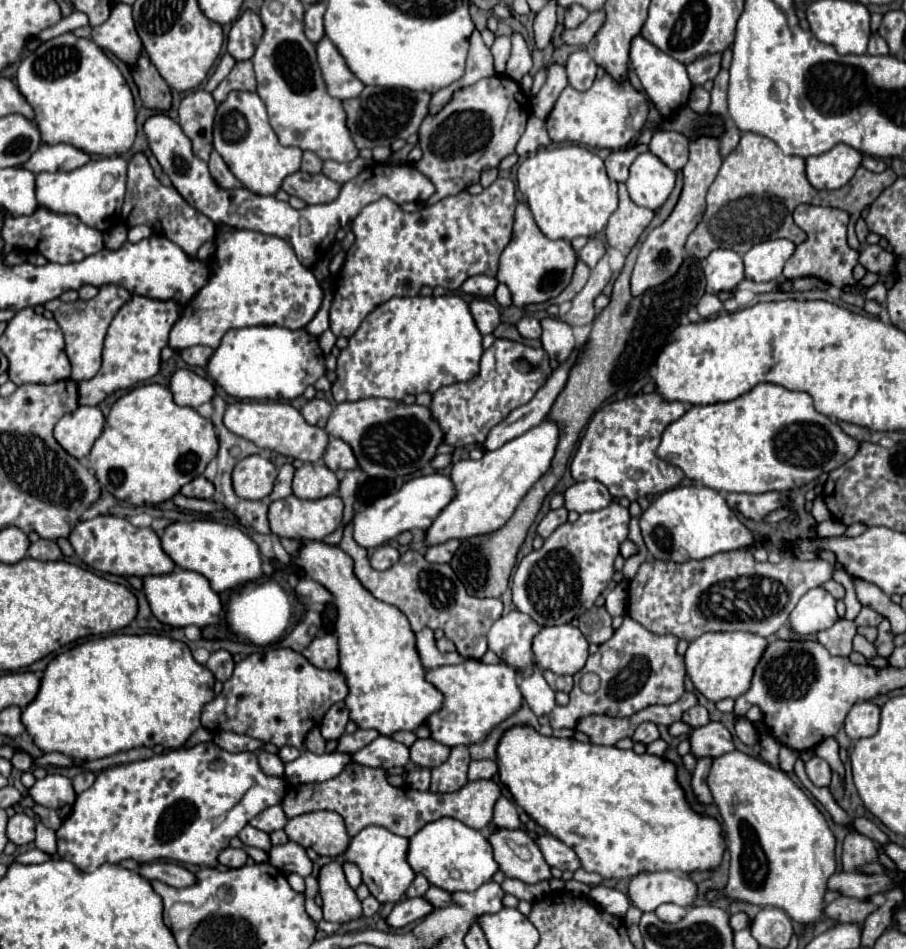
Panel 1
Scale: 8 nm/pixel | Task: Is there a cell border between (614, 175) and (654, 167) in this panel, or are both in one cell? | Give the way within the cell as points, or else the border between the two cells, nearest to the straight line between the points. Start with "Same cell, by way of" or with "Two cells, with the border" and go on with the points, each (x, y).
Two cells, with the border (625, 182), (629, 178), (629, 167), (631, 167), (631, 163), (633, 163), (635, 157), (637, 157), (639, 153), (644, 153), (648, 150)

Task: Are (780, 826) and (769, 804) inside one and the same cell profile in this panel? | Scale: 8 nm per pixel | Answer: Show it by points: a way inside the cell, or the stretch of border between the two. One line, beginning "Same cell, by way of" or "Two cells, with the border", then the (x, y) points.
Same cell, by way of (775, 815)

